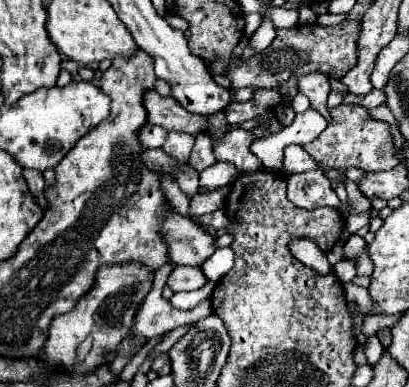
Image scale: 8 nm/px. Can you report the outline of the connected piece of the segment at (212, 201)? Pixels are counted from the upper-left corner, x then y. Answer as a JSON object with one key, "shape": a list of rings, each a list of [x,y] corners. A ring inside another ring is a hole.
{"shape":[[[226,186],[213,194],[199,194],[192,197],[190,210],[194,216],[213,213],[225,207],[226,198],[230,192],[230,187]]]}

